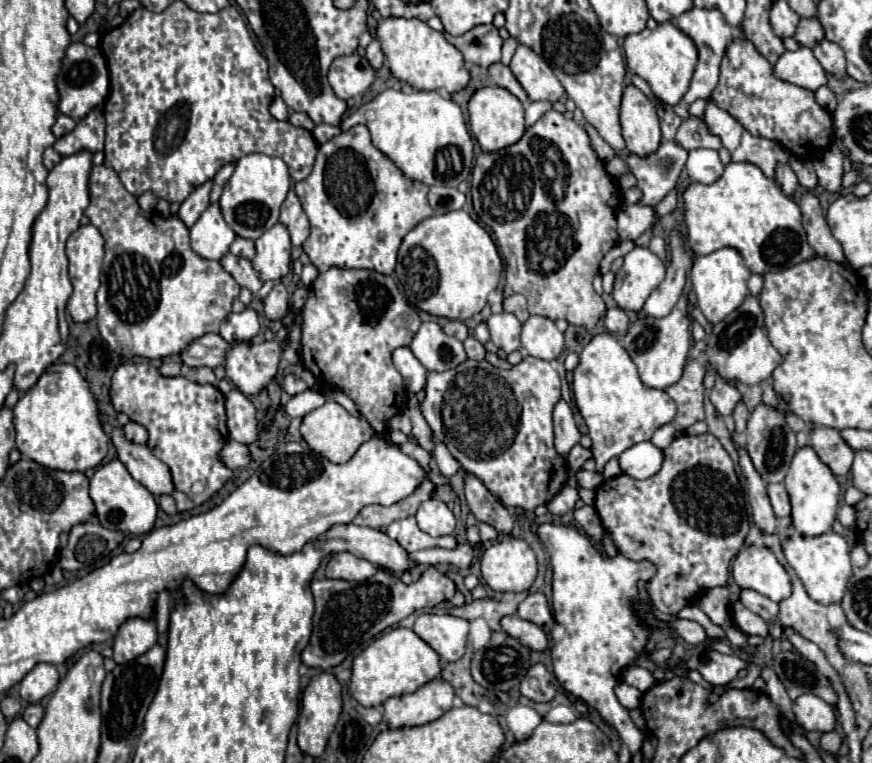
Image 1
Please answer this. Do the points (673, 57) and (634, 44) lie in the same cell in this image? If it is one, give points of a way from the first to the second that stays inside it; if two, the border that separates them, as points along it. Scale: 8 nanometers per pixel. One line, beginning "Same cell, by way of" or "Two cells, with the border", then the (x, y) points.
Same cell, by way of (655, 46)

